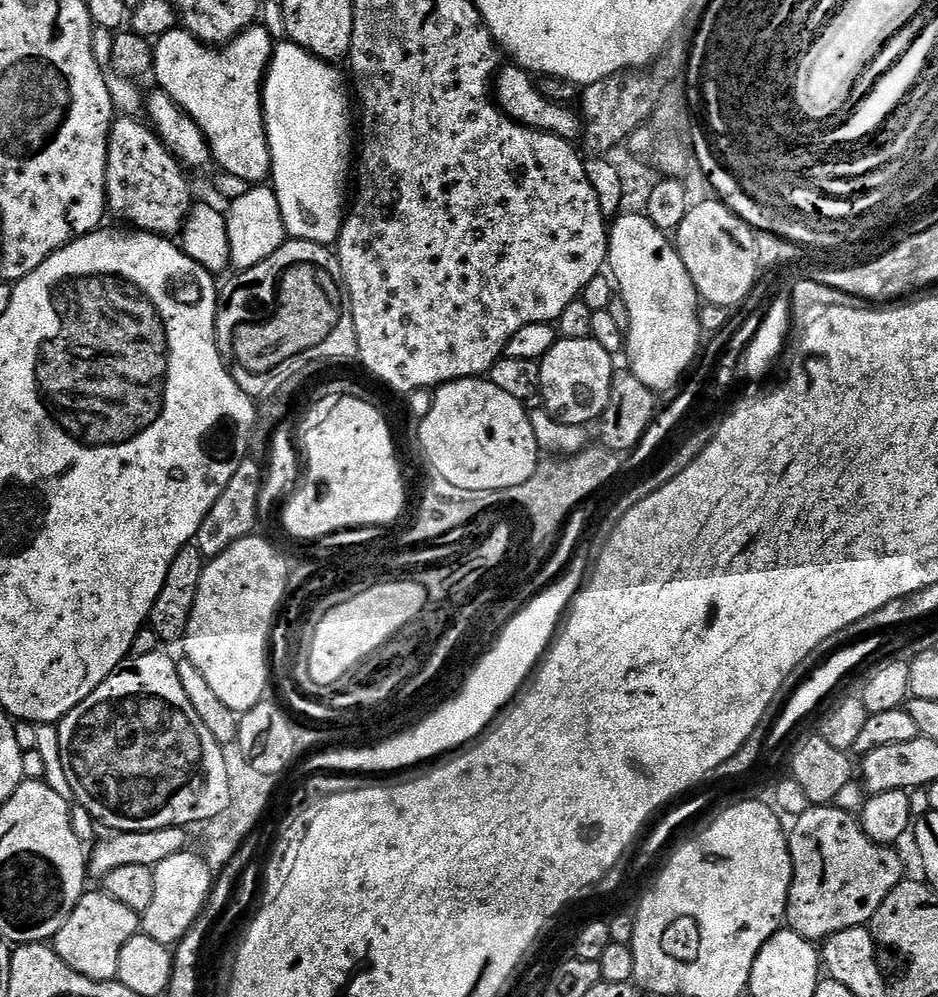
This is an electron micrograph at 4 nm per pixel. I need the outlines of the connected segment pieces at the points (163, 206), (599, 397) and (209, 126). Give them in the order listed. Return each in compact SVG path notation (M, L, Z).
M120 118L112 125L112 133L108 139L108 165L106 166L106 194L108 195L108 203L106 205L107 211L112 212L120 220L125 220L125 225L131 226L133 229L141 232L152 232L155 236L163 236L165 238L176 238L183 233L192 211L194 197L192 197L192 188L188 185L188 180L184 177L185 169L182 167L179 160L173 156L170 149L166 147L161 141L160 137L156 135L155 131L143 119L140 118Z
M591 338L557 339L556 345L538 362L540 365L540 395L542 407L562 423L590 425L599 421L610 398L614 375L613 353L602 350Z
M178 26L174 30L170 30L166 34L162 34L156 41L152 49L152 70L151 75L156 76L155 83L166 94L170 94L170 98L174 98L176 105L183 110L190 118L194 118L194 122L198 126L198 130L202 130L202 134L208 140L208 145L212 151L213 161L218 165L221 164L223 171L234 178L246 178L250 186L259 185L261 182L267 181L272 175L272 155L270 154L270 146L268 145L268 131L264 125L264 97L262 95L264 90L264 75L268 72L268 64L272 61L272 50L274 47L274 39L261 26L253 26L247 28L241 36L236 36L224 47L217 50L215 47L201 44L197 36L193 36L187 28Z

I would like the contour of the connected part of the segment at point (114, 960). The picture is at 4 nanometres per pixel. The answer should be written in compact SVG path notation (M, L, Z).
M88 890L78 902L78 906L74 906L70 918L66 918L66 926L58 930L54 947L62 962L70 966L70 970L91 980L115 981L118 977L118 954L122 954L122 946L126 946L126 942L130 942L130 938L134 938L141 928L141 913L130 910L130 906L122 906L122 902L114 902L114 898L110 898L103 890L96 890L96 892Z

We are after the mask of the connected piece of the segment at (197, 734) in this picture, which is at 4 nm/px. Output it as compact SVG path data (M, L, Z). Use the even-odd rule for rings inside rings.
M157 650L150 654L132 656L119 670L112 673L70 714L66 714L58 725L60 731L60 764L64 767L64 776L68 779L67 791L76 795L76 800L93 816L96 820L101 820L106 827L112 828L113 833L117 832L149 832L150 830L162 830L170 826L188 828L192 824L200 824L203 820L212 820L223 817L228 807L232 805L234 799L234 785L228 778L226 770L226 752L222 745L216 741L214 734L206 730L206 725L202 723L202 718L198 718L198 710L190 706L190 698L186 698L186 690L182 690L182 678L177 661L171 660L164 653L164 650Z

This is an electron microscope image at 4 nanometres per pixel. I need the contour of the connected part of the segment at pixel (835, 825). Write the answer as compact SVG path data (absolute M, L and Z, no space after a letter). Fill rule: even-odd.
M833 806L809 807L793 824L788 832L792 885L787 927L813 942L823 942L842 930L865 927L886 894L905 879L897 849L872 841L853 813Z

